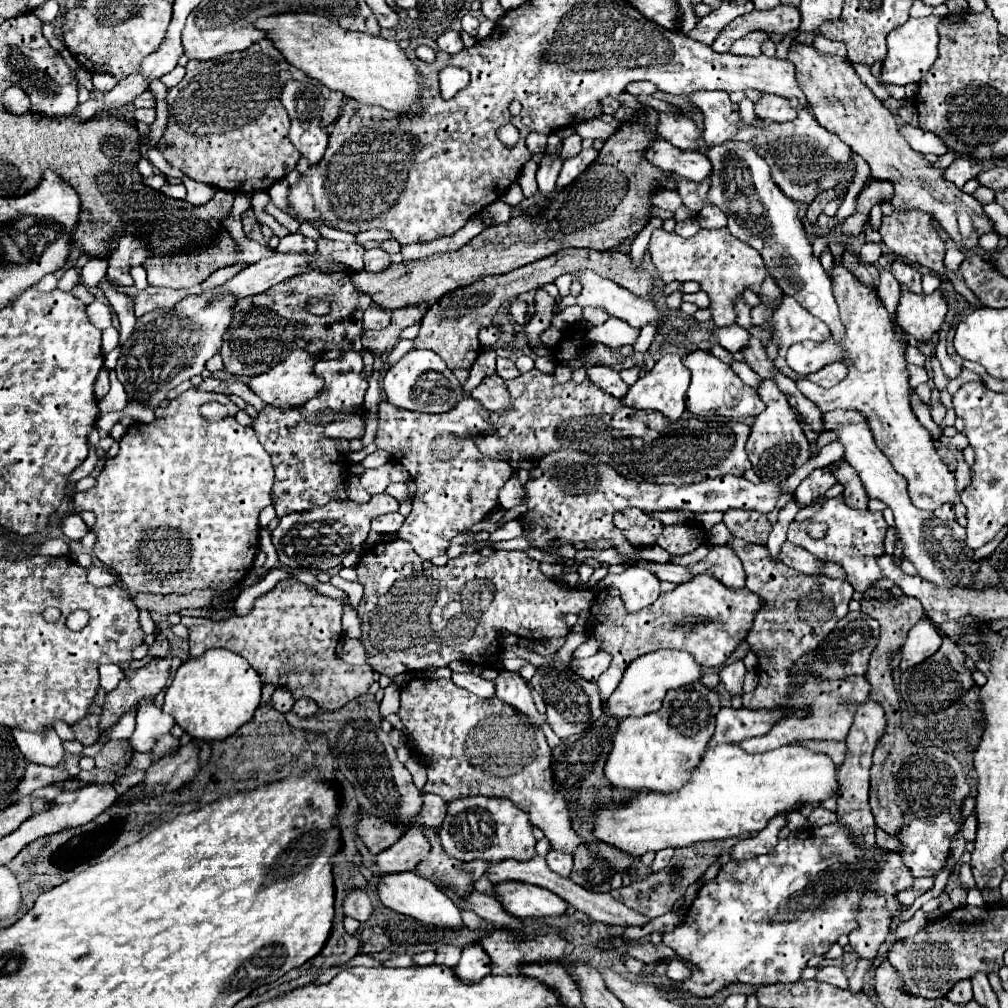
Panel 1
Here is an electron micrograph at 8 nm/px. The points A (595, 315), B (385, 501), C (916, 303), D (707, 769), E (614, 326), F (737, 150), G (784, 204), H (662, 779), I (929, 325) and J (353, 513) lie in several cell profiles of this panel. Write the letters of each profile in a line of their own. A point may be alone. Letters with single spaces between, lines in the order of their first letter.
A
B J
C I
D
E
F G
H

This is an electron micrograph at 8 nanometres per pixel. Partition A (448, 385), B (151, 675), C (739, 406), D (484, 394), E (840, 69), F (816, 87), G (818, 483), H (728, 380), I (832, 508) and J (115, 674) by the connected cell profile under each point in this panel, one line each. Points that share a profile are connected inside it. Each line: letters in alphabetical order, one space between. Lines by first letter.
A
B
C H
D
E F
G
I
J

